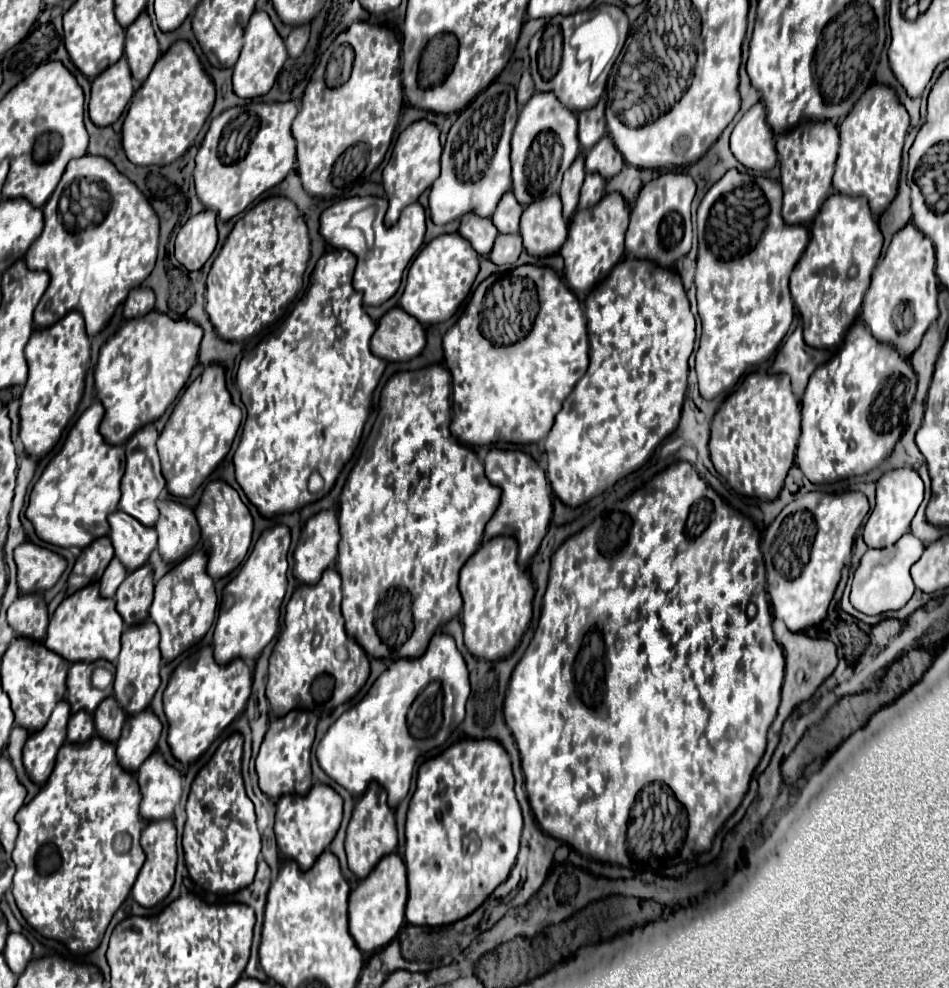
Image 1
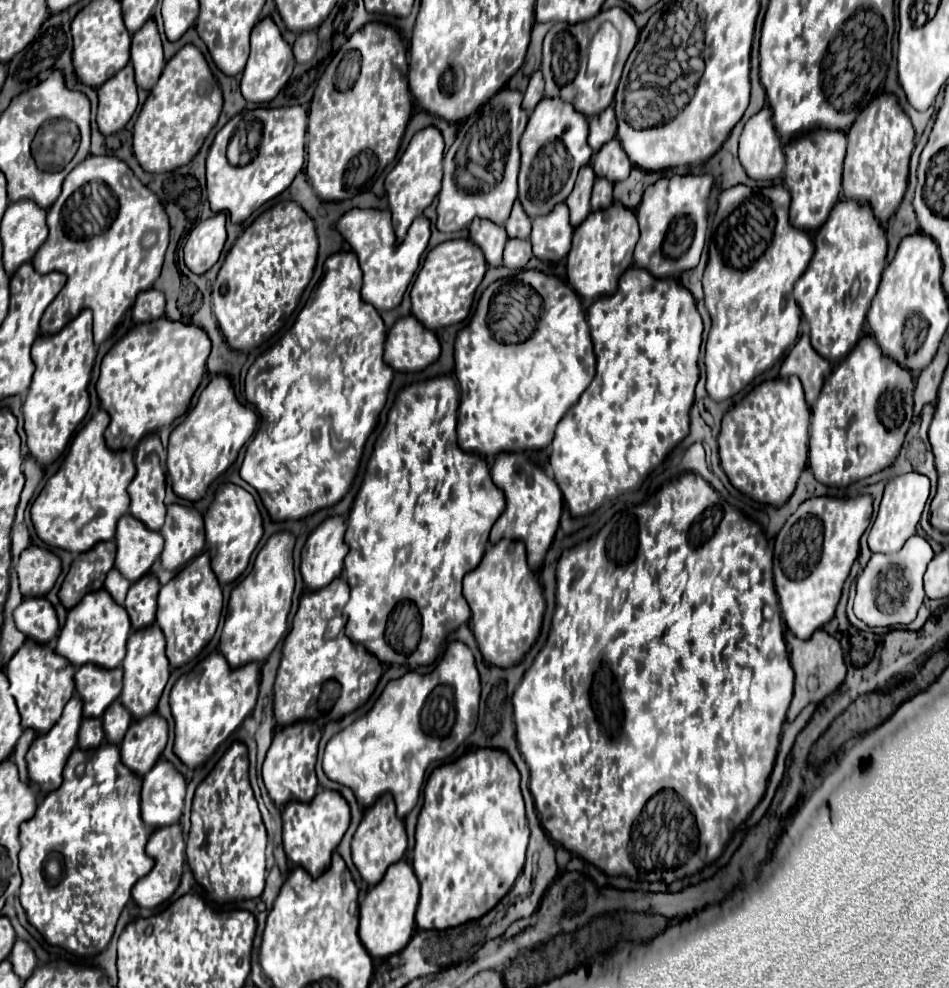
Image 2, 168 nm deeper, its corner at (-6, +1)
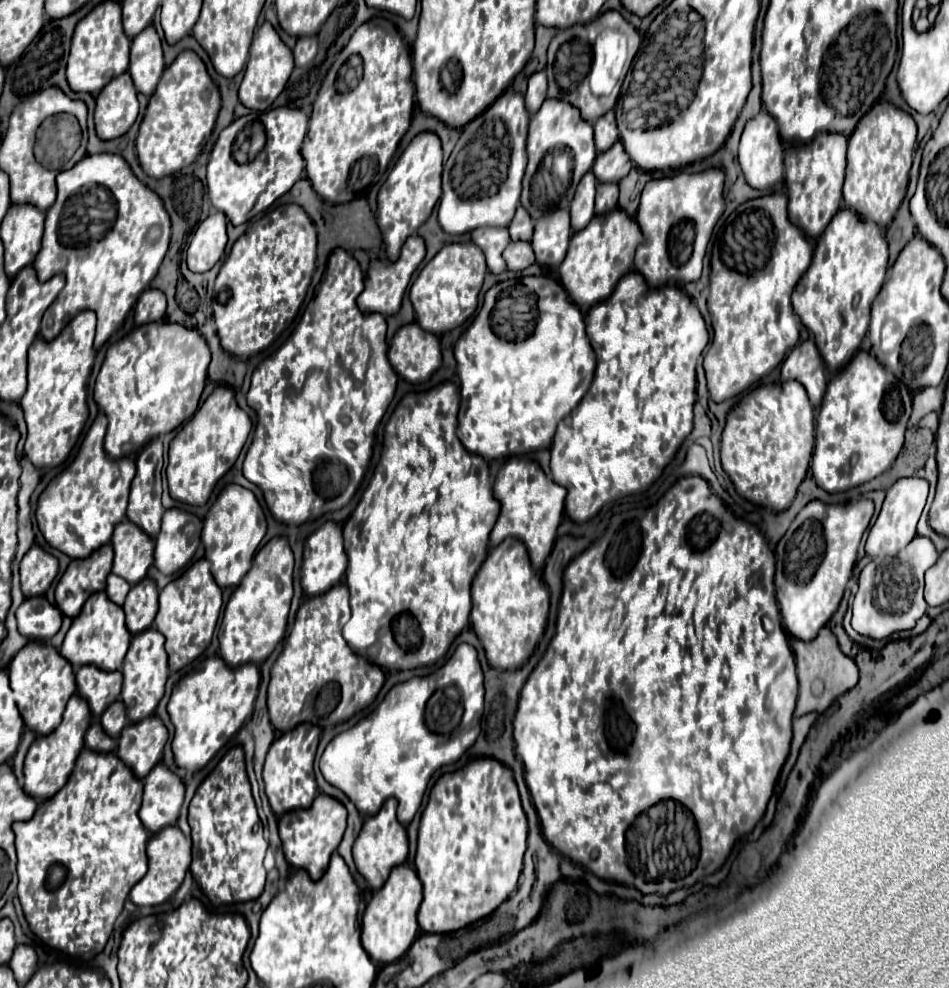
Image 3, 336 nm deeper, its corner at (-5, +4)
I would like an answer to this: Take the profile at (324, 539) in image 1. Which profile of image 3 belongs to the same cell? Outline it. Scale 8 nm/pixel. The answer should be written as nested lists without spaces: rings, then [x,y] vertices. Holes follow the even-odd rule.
[[[325,522],[305,542],[301,586],[307,596],[325,594],[341,582],[347,568],[347,554],[343,550],[341,526]]]

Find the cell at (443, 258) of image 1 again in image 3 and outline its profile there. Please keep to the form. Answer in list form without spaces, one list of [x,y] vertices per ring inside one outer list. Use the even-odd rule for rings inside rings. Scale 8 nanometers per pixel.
[[[447,244],[443,246],[431,262],[423,266],[419,276],[415,278],[409,298],[413,302],[417,324],[431,332],[443,334],[457,326],[461,326],[467,318],[471,318],[479,304],[479,292],[483,286],[483,278],[487,274],[487,264],[483,250],[475,244]]]

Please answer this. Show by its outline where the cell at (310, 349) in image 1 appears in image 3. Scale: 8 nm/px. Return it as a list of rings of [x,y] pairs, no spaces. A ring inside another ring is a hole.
[[[343,248],[333,250],[333,254],[329,256],[329,262],[327,262],[325,278],[323,278],[323,282],[321,282],[321,288],[319,288],[315,300],[313,300],[311,314],[301,318],[301,322],[297,324],[297,328],[295,328],[295,332],[289,336],[289,340],[287,340],[271,358],[263,360],[263,362],[255,368],[253,376],[251,376],[251,388],[249,388],[249,392],[247,392],[247,404],[255,410],[255,414],[257,414],[257,424],[255,424],[253,442],[251,442],[251,446],[249,446],[249,450],[247,450],[247,456],[245,456],[245,462],[243,462],[243,476],[245,476],[249,482],[257,484],[257,486],[263,490],[265,502],[267,502],[271,514],[275,516],[275,520],[279,520],[279,522],[283,522],[283,524],[295,524],[295,526],[299,526],[299,524],[303,524],[303,522],[315,519],[309,519],[313,516],[313,504],[315,504],[315,500],[317,500],[317,494],[315,494],[315,490],[313,490],[313,480],[311,480],[311,476],[313,476],[313,468],[317,466],[319,460],[339,460],[341,464],[345,464],[345,468],[349,470],[349,486],[347,486],[347,490],[343,490],[343,492],[331,502],[331,510],[341,510],[343,506],[349,504],[349,500],[353,498],[355,490],[359,488],[359,484],[361,484],[361,480],[363,480],[363,476],[365,476],[365,470],[367,470],[367,466],[369,466],[369,460],[371,460],[371,456],[373,456],[373,434],[375,434],[375,428],[377,428],[377,424],[381,422],[383,414],[387,412],[389,402],[393,400],[393,394],[395,394],[395,388],[397,388],[397,374],[395,374],[395,370],[391,368],[389,360],[387,360],[387,340],[385,340],[387,324],[385,324],[385,318],[383,318],[381,314],[367,314],[367,316],[365,316],[365,314],[357,308],[357,296],[363,292],[363,288],[365,288],[365,286],[363,286],[363,272],[361,272],[361,268],[359,268],[359,262],[357,262],[349,252],[345,252]]]

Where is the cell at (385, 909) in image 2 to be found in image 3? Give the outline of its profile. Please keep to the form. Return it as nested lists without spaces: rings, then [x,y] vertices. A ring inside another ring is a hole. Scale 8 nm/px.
[[[395,866],[391,870],[389,880],[381,890],[377,890],[367,904],[363,912],[363,932],[361,932],[361,944],[365,952],[383,964],[391,964],[399,960],[407,948],[415,942],[419,934],[419,924],[417,924],[417,910],[423,900],[421,894],[421,882],[415,870],[409,866]]]

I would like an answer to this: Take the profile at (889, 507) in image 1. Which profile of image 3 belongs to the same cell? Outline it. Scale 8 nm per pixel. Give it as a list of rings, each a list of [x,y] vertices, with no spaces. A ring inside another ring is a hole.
[[[901,478],[887,490],[887,498],[883,502],[881,514],[879,514],[877,522],[873,524],[873,528],[869,530],[869,538],[865,544],[865,552],[871,558],[895,556],[899,550],[903,550],[915,538],[915,534],[917,534],[915,528],[917,528],[919,516],[925,508],[927,494],[929,494],[929,484],[927,484],[927,480],[921,480],[921,478]]]

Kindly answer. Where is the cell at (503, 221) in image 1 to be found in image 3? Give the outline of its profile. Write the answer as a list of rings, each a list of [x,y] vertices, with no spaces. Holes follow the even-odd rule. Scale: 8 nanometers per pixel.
[[[523,206],[517,208],[517,214],[509,226],[509,234],[511,234],[511,240],[525,240],[529,242],[531,236],[533,236],[533,220],[531,216],[527,214],[527,210]]]

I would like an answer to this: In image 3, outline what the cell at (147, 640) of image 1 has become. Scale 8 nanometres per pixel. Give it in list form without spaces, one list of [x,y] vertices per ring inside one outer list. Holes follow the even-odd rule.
[[[155,628],[143,630],[133,636],[129,652],[125,656],[123,664],[123,692],[121,698],[127,708],[127,716],[131,722],[139,722],[147,716],[151,716],[159,704],[159,700],[165,694],[165,682],[169,678],[169,668],[167,668],[167,652],[163,648],[165,640],[163,634]]]

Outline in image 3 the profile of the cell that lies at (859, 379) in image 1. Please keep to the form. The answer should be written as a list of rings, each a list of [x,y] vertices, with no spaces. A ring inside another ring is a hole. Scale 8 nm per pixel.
[[[865,350],[857,352],[857,356],[849,362],[849,366],[841,370],[829,382],[827,394],[823,398],[823,406],[816,417],[815,447],[811,470],[813,470],[813,478],[817,486],[829,494],[845,492],[889,470],[903,446],[909,414],[911,414],[911,396],[905,384],[897,382],[891,376],[891,372],[887,378],[887,370],[877,362],[877,358],[867,354]]]

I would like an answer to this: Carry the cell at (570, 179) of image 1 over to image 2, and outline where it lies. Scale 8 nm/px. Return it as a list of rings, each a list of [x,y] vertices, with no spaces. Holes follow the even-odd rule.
[[[590,165],[580,169],[576,185],[574,185],[572,193],[566,199],[566,205],[570,207],[570,223],[572,223],[572,227],[578,227],[590,213],[590,191],[592,191],[594,179],[596,179],[596,175],[594,175]]]

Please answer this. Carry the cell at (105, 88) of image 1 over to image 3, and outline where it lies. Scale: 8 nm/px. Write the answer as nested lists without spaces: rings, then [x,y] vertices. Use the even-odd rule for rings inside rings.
[[[125,72],[113,78],[96,97],[94,123],[99,138],[119,138],[123,136],[139,114],[137,90],[131,76]]]

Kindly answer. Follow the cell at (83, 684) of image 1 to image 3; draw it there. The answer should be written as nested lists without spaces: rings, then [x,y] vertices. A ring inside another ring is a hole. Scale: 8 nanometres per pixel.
[[[83,666],[77,672],[77,692],[89,702],[93,716],[101,716],[119,698],[121,684],[121,672],[105,672],[97,666]]]

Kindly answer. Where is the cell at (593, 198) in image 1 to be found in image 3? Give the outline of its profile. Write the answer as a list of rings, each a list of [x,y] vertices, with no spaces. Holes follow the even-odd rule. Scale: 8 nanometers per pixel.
[[[599,184],[597,186],[597,200],[595,200],[595,212],[607,214],[617,208],[619,198],[619,186],[617,184]]]

